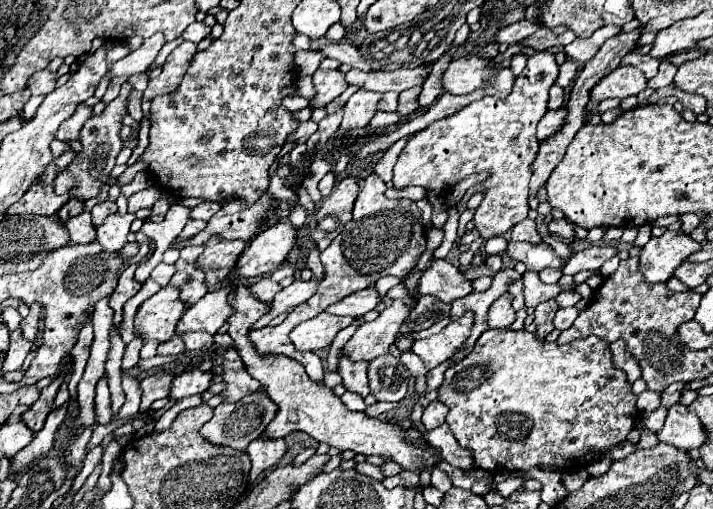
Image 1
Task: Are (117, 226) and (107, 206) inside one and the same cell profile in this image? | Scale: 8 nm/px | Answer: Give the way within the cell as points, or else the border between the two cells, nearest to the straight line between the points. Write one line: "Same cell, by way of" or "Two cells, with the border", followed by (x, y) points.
Two cells, with the border (96, 226), (102, 225), (103, 221), (105, 221), (105, 219), (109, 217), (109, 215), (118, 213)

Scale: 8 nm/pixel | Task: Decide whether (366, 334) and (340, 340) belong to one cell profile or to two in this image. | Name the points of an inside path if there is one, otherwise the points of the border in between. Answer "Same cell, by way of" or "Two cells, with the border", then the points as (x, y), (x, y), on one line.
Two cells, with the border (342, 354), (343, 347), (349, 342), (349, 339), (357, 331), (357, 327), (363, 322)

